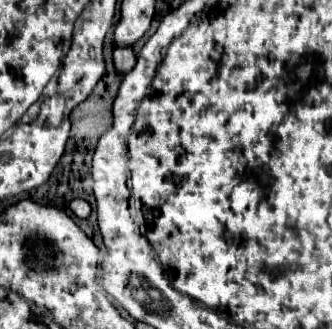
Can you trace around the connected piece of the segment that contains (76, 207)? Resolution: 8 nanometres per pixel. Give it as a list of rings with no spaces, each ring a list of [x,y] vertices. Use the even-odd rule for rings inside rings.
[[[76,198],[70,202],[70,210],[78,216],[78,218],[88,218],[90,216],[90,204],[82,198]]]

